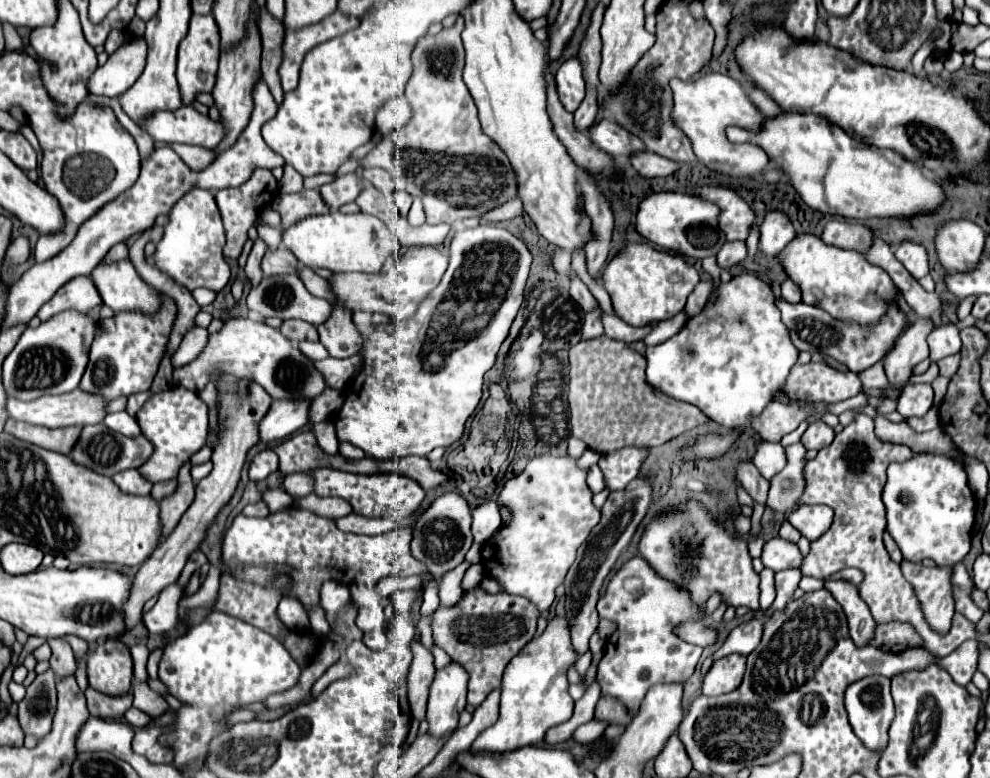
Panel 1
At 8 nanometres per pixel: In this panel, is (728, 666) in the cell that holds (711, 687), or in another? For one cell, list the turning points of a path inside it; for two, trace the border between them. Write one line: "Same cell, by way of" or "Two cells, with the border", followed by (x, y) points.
Same cell, by way of (719, 676)

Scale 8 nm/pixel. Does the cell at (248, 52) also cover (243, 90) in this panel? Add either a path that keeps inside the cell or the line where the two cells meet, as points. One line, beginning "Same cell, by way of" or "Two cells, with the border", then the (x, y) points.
Same cell, by way of (248, 75)

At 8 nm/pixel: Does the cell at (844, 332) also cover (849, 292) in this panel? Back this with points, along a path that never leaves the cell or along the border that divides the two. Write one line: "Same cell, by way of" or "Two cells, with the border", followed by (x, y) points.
Two cells, with the border (802, 302), (826, 311), (835, 319), (855, 322), (860, 326), (876, 326), (887, 312), (888, 305), (886, 300), (895, 300)

